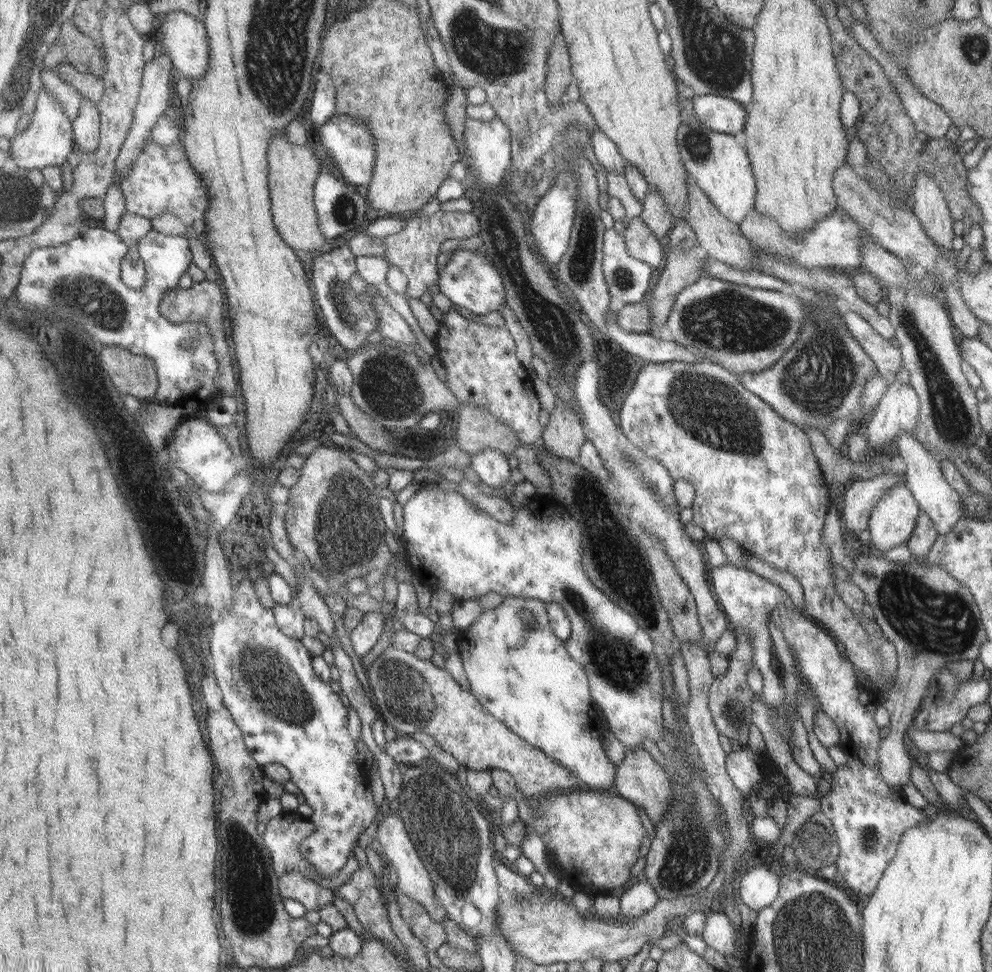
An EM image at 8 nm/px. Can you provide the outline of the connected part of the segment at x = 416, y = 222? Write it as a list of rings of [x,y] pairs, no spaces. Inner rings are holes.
[[[439,210],[436,213],[420,217],[413,214],[406,226],[397,234],[380,238],[381,243],[386,247],[382,258],[388,264],[397,266],[408,278],[406,294],[412,298],[421,298],[428,293],[428,288],[434,285],[439,279],[436,258],[440,253],[440,246],[448,239],[468,239],[480,232],[482,222],[476,218],[476,212],[462,211],[444,212]]]

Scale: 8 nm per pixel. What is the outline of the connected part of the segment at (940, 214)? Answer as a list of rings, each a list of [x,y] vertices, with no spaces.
[[[919,172],[912,195],[910,209],[919,218],[922,229],[943,250],[953,250],[954,219],[938,181],[927,172]]]

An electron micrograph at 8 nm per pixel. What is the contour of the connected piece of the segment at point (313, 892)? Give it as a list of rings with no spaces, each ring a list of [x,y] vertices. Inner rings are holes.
[[[297,870],[280,876],[280,892],[285,898],[300,901],[308,911],[320,910],[332,904],[335,894],[332,889],[322,888],[318,883],[304,877]]]

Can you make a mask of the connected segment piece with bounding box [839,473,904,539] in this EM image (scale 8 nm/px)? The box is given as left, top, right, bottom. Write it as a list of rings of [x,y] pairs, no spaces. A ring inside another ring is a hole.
[[[884,473],[872,479],[858,479],[852,483],[848,490],[844,490],[842,494],[842,512],[839,512],[841,521],[843,523],[843,531],[854,538],[858,538],[859,533],[869,527],[869,519],[872,509],[874,509],[878,502],[886,495],[886,493],[894,488],[896,485],[902,485],[904,482],[899,482],[902,475],[892,473]]]

